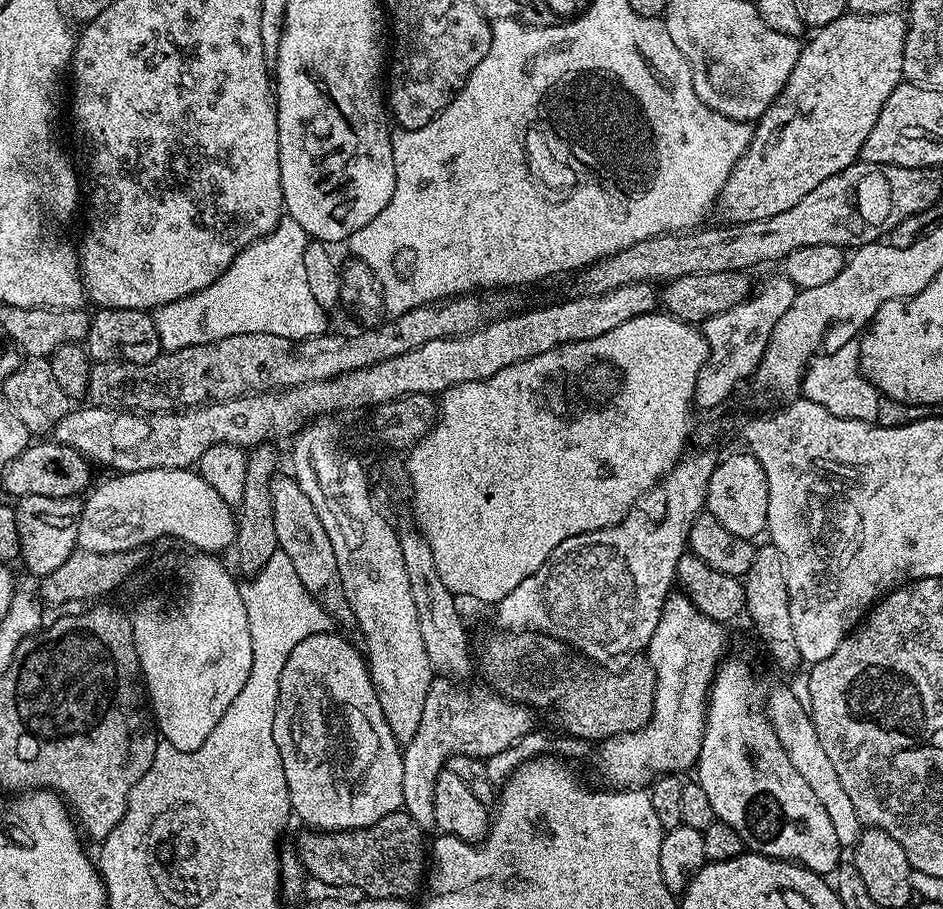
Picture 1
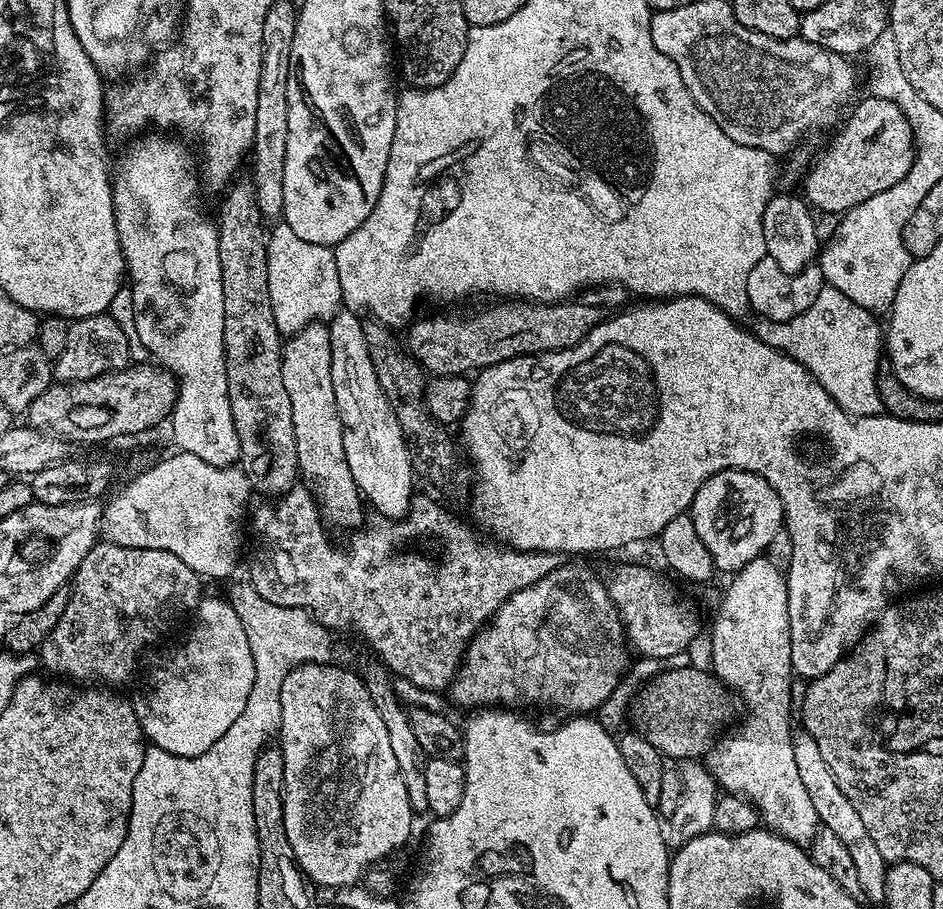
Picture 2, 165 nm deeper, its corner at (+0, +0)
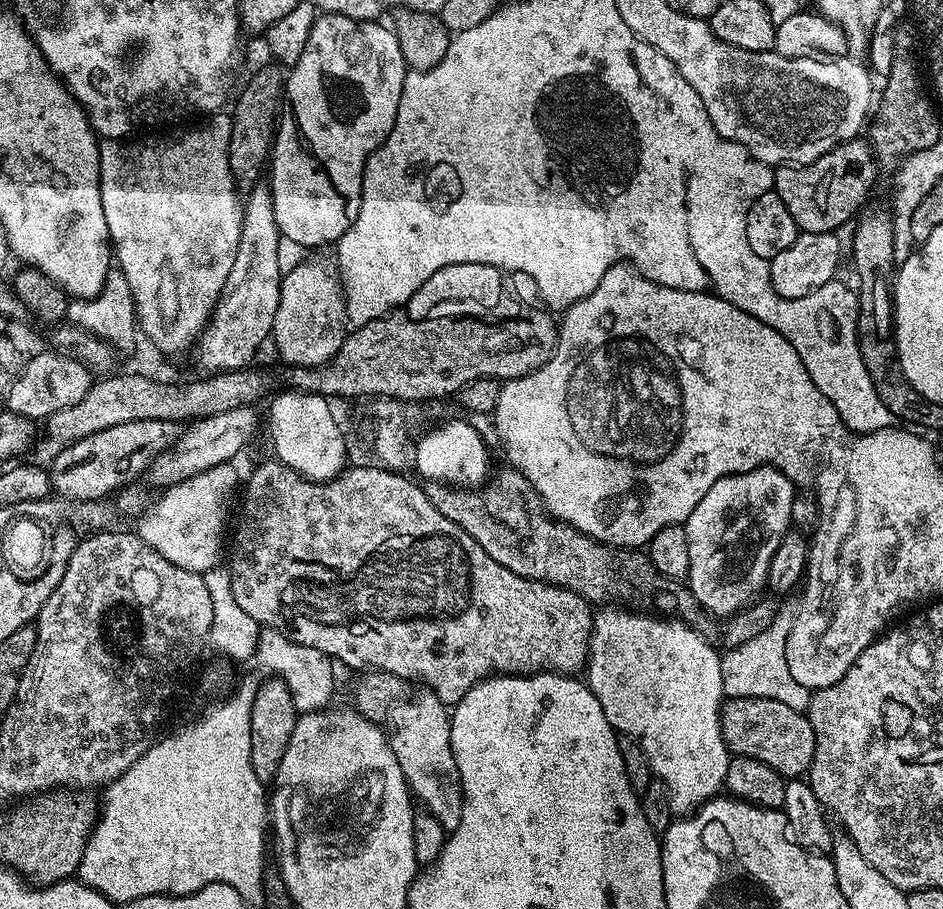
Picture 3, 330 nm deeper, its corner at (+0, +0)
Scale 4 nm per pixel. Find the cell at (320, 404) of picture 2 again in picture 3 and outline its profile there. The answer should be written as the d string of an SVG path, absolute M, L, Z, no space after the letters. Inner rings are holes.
M304 258L280 281L278 314L274 314L271 343L276 343L276 352L285 360L285 365L317 368L338 354L345 335L344 289L339 275L316 260Z

